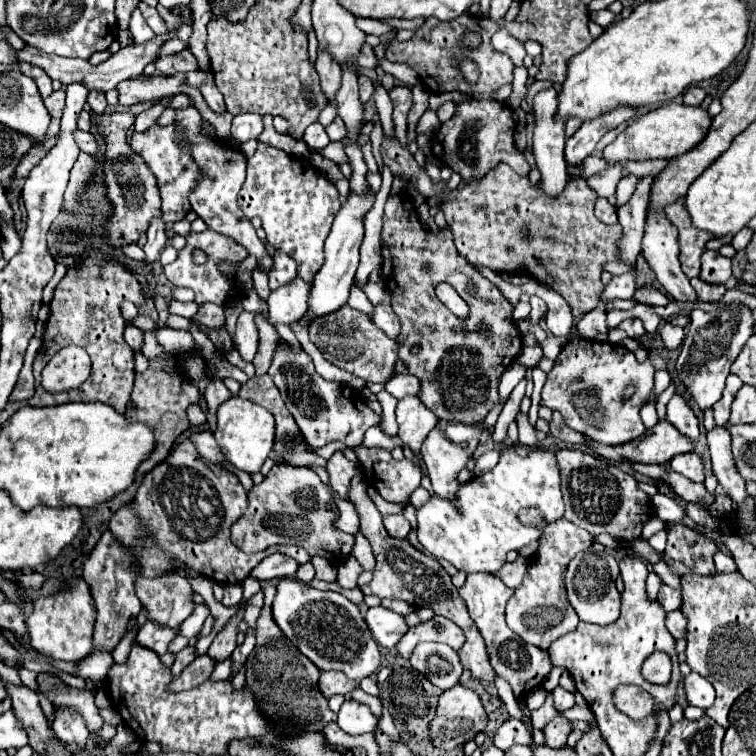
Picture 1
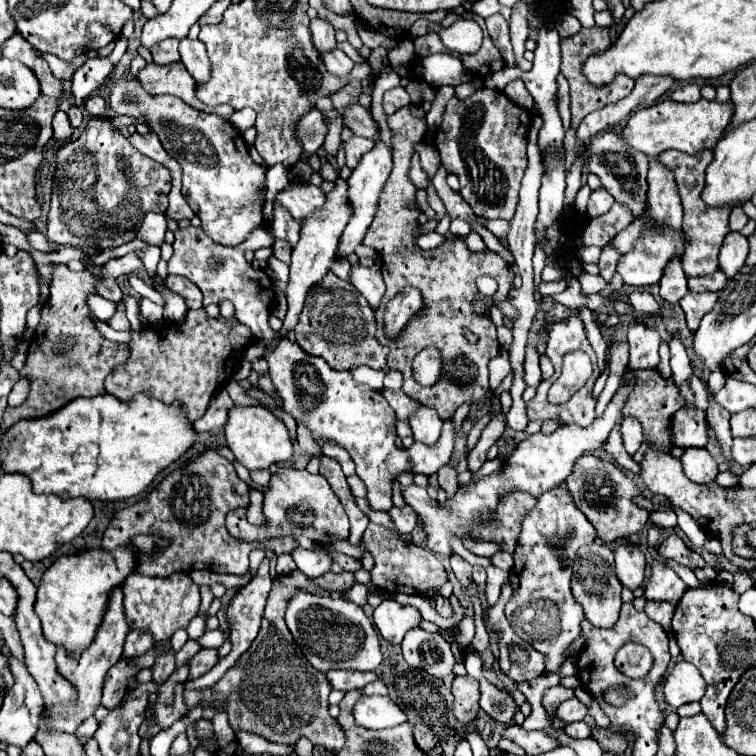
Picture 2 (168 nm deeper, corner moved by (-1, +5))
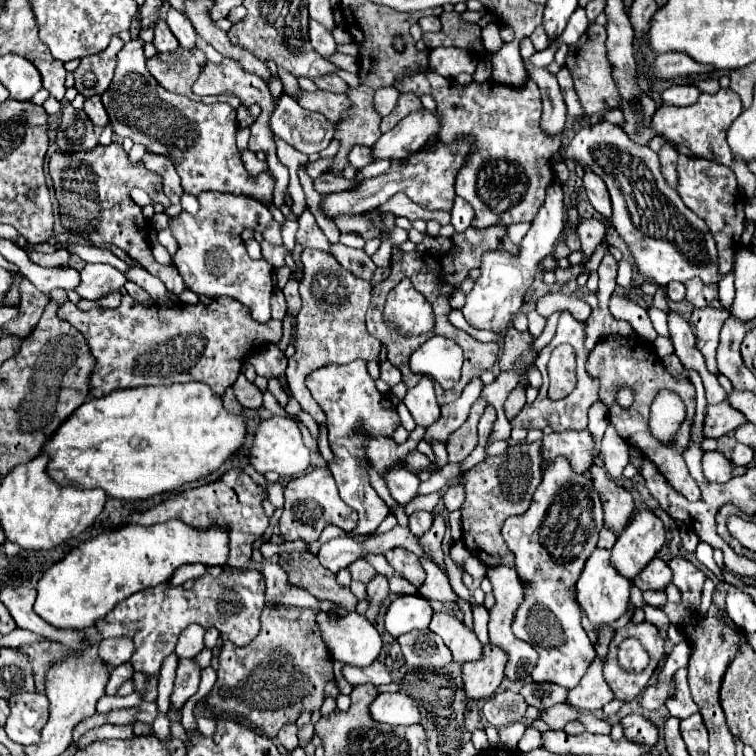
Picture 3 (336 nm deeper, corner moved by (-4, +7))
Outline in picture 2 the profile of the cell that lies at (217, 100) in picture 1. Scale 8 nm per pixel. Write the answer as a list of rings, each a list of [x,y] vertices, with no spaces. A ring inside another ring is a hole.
[[[183,37],[179,41],[179,55],[181,55],[181,61],[185,63],[187,71],[195,77],[195,81],[207,79],[207,75],[209,75],[209,59],[207,59],[205,47],[203,47],[203,43],[199,39],[193,41],[189,37]]]

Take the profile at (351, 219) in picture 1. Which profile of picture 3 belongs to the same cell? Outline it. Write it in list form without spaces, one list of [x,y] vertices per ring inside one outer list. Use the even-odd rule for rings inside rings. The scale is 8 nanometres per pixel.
[[[422,109],[420,113],[412,113],[404,117],[394,129],[384,133],[372,145],[372,161],[396,161],[406,159],[410,153],[422,149],[430,135],[438,133],[438,115]]]

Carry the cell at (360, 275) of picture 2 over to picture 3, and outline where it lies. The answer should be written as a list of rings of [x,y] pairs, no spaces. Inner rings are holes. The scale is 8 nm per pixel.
[[[336,243],[336,245],[332,245],[330,253],[338,259],[338,263],[344,269],[350,269],[350,273],[354,273],[356,277],[362,277],[364,281],[372,283],[372,275],[376,271],[376,265],[364,253],[364,249],[352,249],[352,247],[346,247],[342,243]]]

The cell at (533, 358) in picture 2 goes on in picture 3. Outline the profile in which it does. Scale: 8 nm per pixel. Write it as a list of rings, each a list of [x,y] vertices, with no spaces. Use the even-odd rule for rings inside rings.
[[[532,309],[532,311],[528,313],[528,321],[530,321],[530,335],[532,335],[532,337],[540,337],[542,331],[544,331],[546,319],[544,319],[536,309]]]

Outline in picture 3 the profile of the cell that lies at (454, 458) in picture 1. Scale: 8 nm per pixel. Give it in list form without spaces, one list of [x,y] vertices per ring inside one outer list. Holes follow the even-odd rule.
[[[422,377],[420,383],[406,393],[404,405],[408,407],[416,425],[420,425],[420,427],[434,425],[434,421],[438,421],[438,417],[440,417],[440,405],[434,395],[432,379]]]

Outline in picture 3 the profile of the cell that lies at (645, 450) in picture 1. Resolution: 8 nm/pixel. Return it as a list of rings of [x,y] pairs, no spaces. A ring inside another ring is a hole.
[[[726,401],[722,405],[708,405],[706,407],[706,415],[704,415],[704,437],[712,437],[718,439],[730,431],[734,431],[736,427],[742,425],[742,421],[746,423],[746,417],[742,417],[742,413],[738,413],[736,409],[732,409]]]

